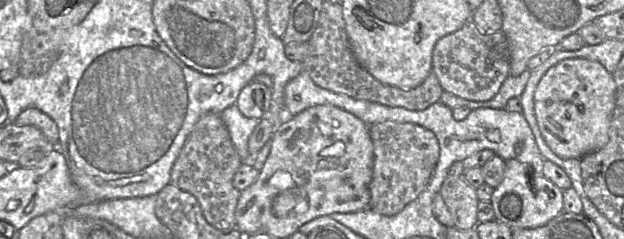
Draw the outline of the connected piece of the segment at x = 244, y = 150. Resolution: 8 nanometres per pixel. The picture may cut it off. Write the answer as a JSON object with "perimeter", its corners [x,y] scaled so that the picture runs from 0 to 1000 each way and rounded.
{"perimeter":[[[378,435],[362,452],[353,485],[365,540],[381,649],[388,674],[397,665],[397,586],[409,531],[417,515],[415,502],[393,490]]]}

